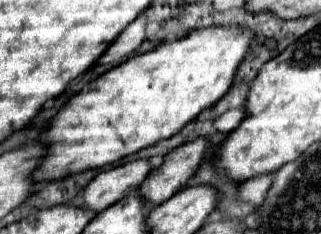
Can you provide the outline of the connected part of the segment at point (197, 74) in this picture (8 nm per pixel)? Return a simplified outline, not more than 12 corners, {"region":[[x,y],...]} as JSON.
{"region":[[203,28],[73,94],[33,180],[171,138],[233,82],[253,36]]}

